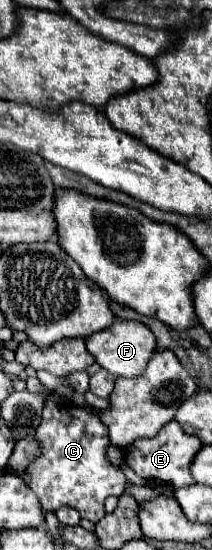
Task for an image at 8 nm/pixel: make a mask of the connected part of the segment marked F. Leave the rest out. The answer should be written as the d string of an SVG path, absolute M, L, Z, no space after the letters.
M116 320L112 326L108 326L106 330L100 330L92 336L86 338L86 346L88 352L96 358L96 362L108 370L114 376L140 376L144 372L144 366L148 364L148 358L154 354L154 346L156 346L156 338L150 332L150 328L142 322L134 322L134 320Z

